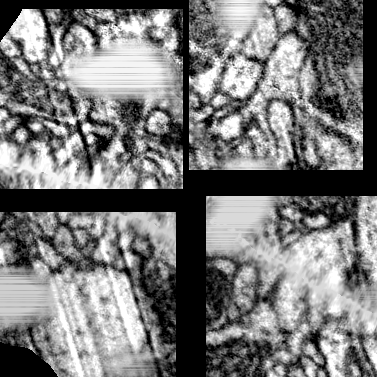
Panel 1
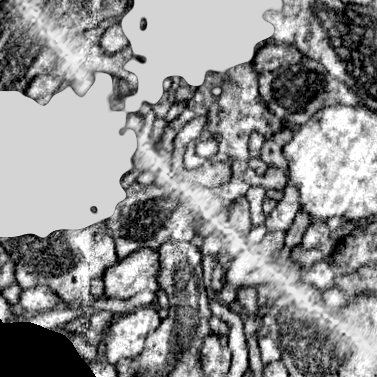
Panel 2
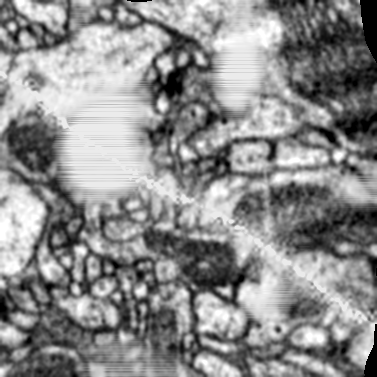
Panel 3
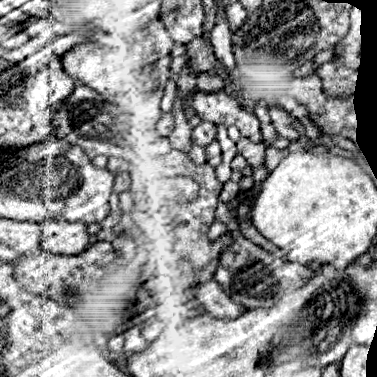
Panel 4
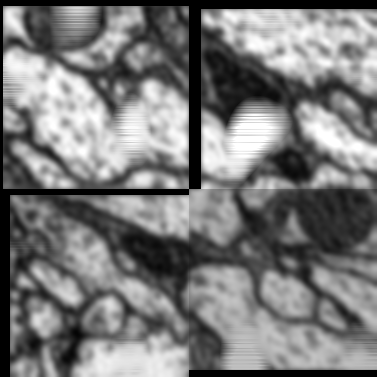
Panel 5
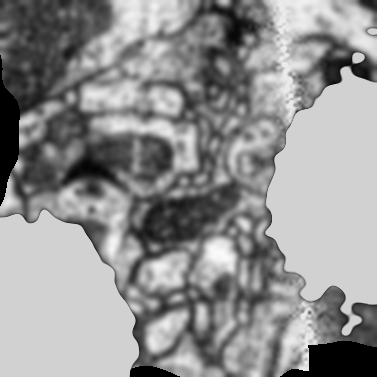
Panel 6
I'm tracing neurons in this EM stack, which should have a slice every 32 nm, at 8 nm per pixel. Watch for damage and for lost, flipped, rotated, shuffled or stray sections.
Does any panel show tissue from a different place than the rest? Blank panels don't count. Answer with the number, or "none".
5

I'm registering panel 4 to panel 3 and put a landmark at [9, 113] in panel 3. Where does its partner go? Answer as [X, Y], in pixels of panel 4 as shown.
[278, 314]

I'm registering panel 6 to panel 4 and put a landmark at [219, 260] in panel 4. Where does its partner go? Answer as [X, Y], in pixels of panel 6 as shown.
[307, 95]

